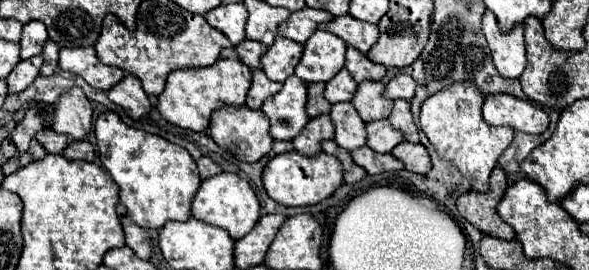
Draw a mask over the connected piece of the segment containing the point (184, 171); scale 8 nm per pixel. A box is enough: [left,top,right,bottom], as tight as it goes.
[95,112,201,230]

